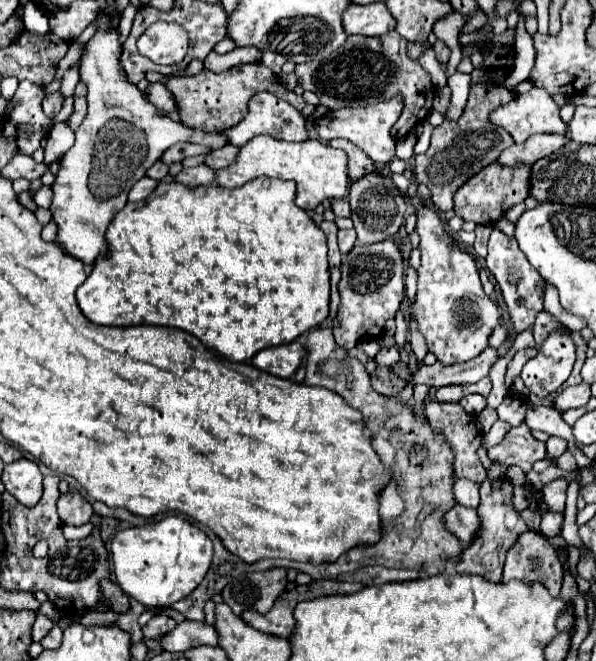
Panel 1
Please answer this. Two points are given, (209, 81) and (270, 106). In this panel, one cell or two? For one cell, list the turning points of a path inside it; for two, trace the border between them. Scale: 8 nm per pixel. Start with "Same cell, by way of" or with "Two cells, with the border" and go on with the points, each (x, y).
Two cells, with the border (221, 132), (239, 124), (248, 115), (248, 104), (251, 97), (260, 92), (271, 92), (278, 98), (289, 102), (294, 108), (304, 112)

